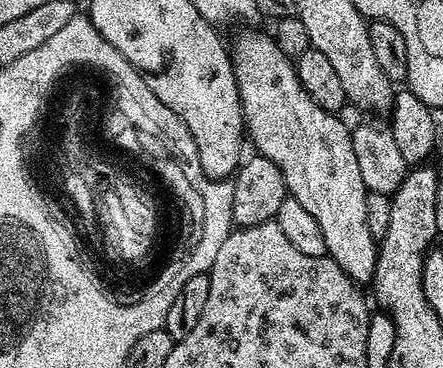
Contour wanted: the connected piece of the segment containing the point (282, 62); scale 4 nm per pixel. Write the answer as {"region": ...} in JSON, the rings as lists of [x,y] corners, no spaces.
{"region":[[[243,32],[232,43],[229,48],[231,54],[231,65],[235,71],[235,81],[237,82],[237,90],[241,98],[241,106],[243,107],[243,123],[245,125],[246,135],[255,143],[254,151],[260,156],[269,158],[269,162],[273,162],[277,166],[277,170],[281,170],[281,174],[285,178],[285,186],[287,187],[287,195],[292,200],[301,202],[301,206],[305,206],[308,214],[313,214],[313,218],[317,221],[317,226],[321,226],[321,234],[325,237],[325,246],[327,247],[327,255],[333,262],[337,262],[337,266],[341,266],[341,270],[345,270],[345,274],[349,274],[349,278],[353,278],[356,284],[367,286],[374,281],[375,267],[377,266],[377,258],[379,250],[377,247],[377,238],[373,234],[369,234],[369,222],[365,218],[365,202],[367,201],[367,187],[365,182],[361,182],[361,169],[357,167],[357,158],[353,155],[353,142],[351,141],[351,128],[343,125],[339,121],[340,117],[334,112],[327,112],[321,106],[317,106],[317,102],[313,102],[313,98],[309,98],[309,94],[305,94],[305,86],[301,86],[301,78],[297,78],[297,70],[295,69],[295,60],[286,56],[281,47],[275,41],[274,35],[263,32]]]}

